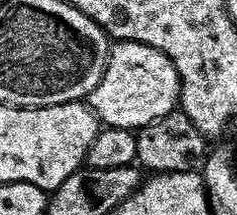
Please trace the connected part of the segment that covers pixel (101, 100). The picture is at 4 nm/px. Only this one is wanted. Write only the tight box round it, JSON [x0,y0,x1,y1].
[87,39,181,129]

